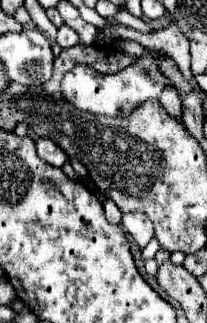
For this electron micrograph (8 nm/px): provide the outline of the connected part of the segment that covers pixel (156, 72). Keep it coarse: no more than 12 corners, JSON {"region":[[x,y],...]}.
{"region":[[147,48],[117,74],[75,66],[61,94],[83,112],[129,116],[173,82]]}

